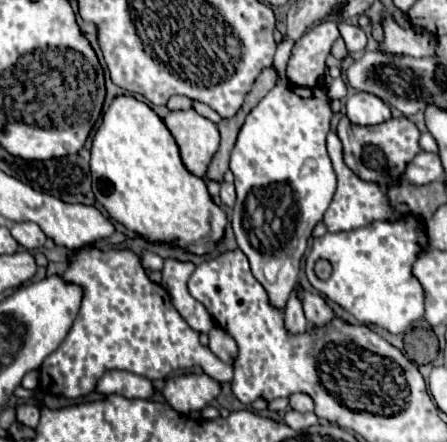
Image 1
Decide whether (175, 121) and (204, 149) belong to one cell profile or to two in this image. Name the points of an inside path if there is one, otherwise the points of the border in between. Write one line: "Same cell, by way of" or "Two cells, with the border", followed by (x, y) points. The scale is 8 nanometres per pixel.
Same cell, by way of (204, 148)

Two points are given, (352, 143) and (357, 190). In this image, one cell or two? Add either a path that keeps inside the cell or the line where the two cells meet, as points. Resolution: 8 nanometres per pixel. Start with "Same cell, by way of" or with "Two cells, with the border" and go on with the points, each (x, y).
Two cells, with the border (335, 125), (337, 134), (342, 142), (345, 164), (361, 180), (376, 182), (385, 188)

